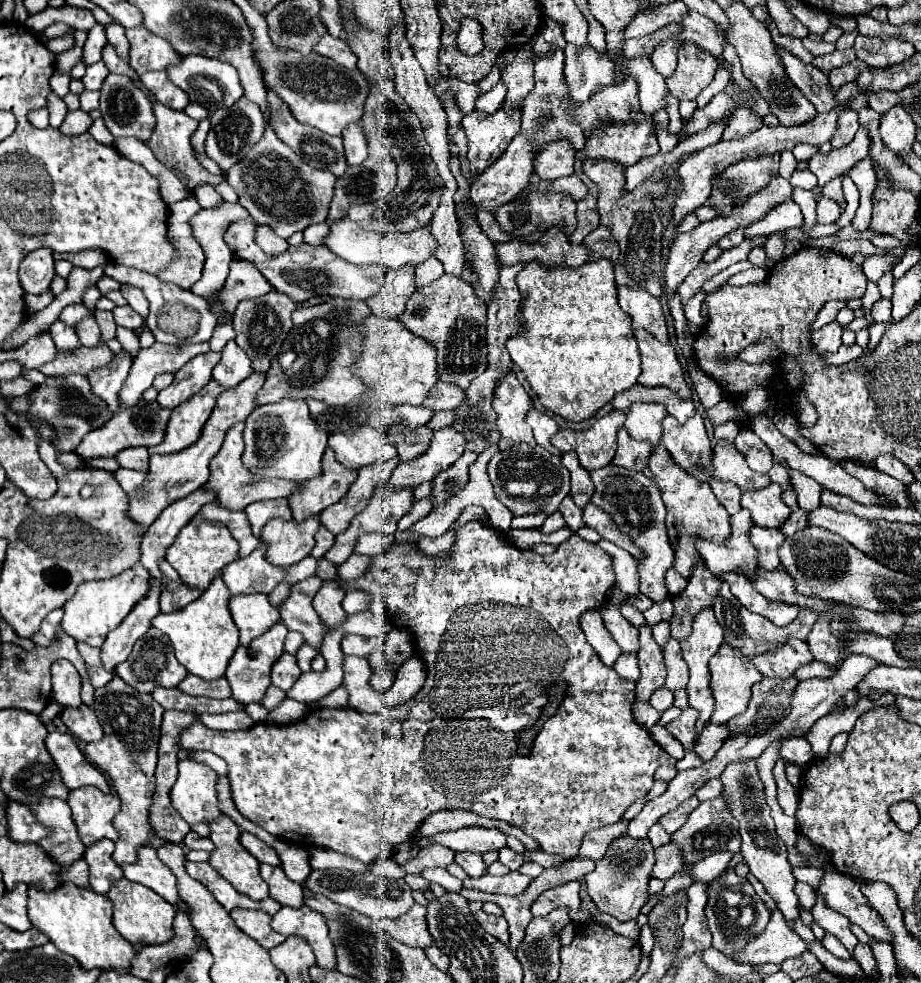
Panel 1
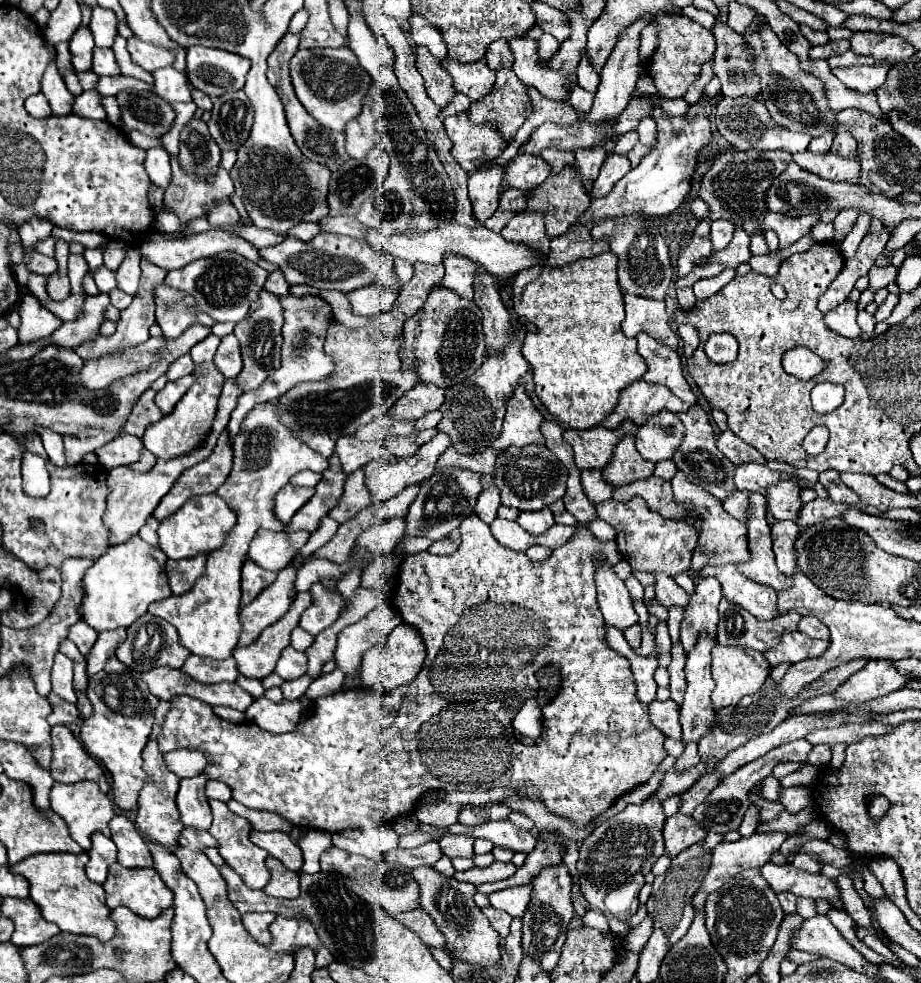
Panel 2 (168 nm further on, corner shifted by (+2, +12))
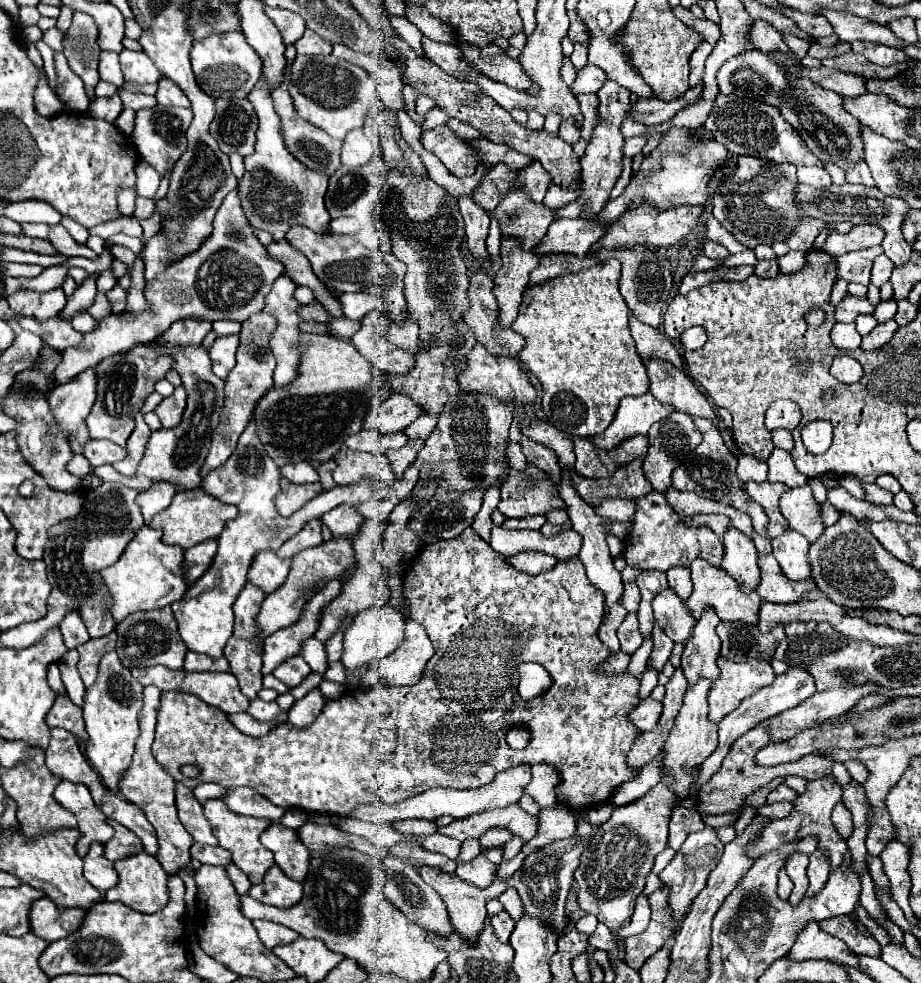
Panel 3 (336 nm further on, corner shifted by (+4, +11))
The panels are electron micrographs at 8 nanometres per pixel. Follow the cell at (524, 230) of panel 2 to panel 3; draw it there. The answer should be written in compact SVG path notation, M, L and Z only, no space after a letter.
M501 239L501 261L503 267L493 279L495 299L499 303L499 325L511 327L519 311L523 291L527 287L529 273L539 265L539 255L533 251L523 251L517 239Z

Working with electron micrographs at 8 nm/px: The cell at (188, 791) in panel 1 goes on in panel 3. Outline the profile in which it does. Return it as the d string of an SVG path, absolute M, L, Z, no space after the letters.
M183 783L175 785L175 803L177 803L177 811L179 811L179 819L183 823L183 827L187 829L187 833L203 843L203 845L217 845L217 839L211 833L209 821L203 815L203 807L201 803L195 799L193 791L189 787L185 787Z

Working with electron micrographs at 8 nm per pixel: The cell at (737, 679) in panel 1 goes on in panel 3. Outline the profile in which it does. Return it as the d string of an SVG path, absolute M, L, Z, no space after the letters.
M719 657L717 665L721 675L709 691L709 721L715 725L719 725L727 713L737 709L745 697L771 685L775 679L771 663L759 659L735 663Z

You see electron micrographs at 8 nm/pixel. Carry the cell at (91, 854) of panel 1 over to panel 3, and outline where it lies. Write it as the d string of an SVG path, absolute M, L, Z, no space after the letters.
M93 843L89 847L89 853L83 857L83 863L85 863L83 875L101 893L111 889L119 881L113 863L103 857L103 845L101 843Z

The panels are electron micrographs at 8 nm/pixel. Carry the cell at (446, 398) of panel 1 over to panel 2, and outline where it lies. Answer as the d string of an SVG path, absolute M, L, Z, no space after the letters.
M419 382L415 388L405 392L397 404L389 410L393 418L423 418L427 412L437 410L445 402L445 390L443 386L433 386L429 382Z

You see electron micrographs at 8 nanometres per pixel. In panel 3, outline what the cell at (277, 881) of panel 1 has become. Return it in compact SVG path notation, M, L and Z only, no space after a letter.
M277 865L271 867L271 871L267 873L265 881L261 885L253 885L249 895L265 905L273 905L273 907L281 907L281 909L289 909L295 903L301 901L303 897L303 887L297 881L291 881Z

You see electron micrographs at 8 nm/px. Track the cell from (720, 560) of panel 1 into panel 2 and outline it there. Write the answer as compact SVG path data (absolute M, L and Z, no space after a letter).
M749 494L749 506L747 506L747 538L749 538L749 554L751 558L747 562L737 562L737 568L741 570L741 574L745 574L749 580L755 580L759 584L765 584L765 586L771 586L775 588L777 592L779 590L785 590L791 586L791 578L783 576L777 566L775 566L775 556L773 556L773 550L771 550L771 534L769 534L769 522L767 522L767 500L763 494Z

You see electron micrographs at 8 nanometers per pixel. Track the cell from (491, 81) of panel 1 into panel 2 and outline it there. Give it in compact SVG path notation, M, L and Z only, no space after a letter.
M443 58L441 64L453 76L453 86L457 88L457 92L467 94L473 102L489 94L495 84L495 70L489 68L485 60L473 64L461 64L457 60Z

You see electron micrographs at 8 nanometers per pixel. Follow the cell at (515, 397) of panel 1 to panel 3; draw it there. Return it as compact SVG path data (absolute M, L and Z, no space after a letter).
M521 435L521 447L523 447L523 453L527 457L527 461L535 467L539 467L541 471L545 471L549 475L551 481L559 483L559 475L561 475L561 467L557 465L557 457L551 449L527 439L525 435Z

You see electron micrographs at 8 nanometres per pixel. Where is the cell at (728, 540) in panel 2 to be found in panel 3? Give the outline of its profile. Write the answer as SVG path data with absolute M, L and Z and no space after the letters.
M731 527L723 535L725 545L725 557L723 557L723 569L739 581L739 587L743 591L755 591L761 579L761 571L757 565L757 549L753 541Z

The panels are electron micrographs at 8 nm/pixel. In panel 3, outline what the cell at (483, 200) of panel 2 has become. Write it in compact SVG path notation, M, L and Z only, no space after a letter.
M471 195L459 197L459 211L465 221L465 243L471 257L475 257L481 265L489 263L491 255L485 245L489 233L489 215L485 213L485 209L475 205Z

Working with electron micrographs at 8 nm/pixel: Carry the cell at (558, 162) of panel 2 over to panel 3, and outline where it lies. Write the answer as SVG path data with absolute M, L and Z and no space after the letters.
M533 159L527 167L519 169L519 175L515 177L515 189L527 191L527 193L531 195L531 199L533 199L535 203L539 203L539 201L543 201L543 197L545 197L547 187L549 187L551 181L553 181L553 179L551 179L551 175L543 169L543 165L541 165L537 159Z

